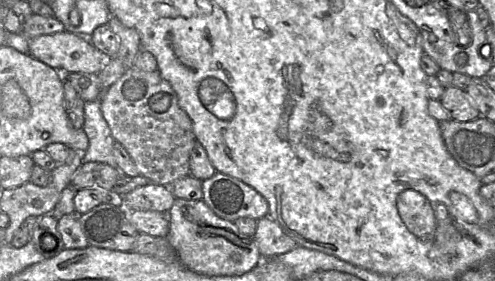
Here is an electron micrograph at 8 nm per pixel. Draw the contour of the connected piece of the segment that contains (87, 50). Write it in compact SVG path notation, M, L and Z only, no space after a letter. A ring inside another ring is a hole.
M69 31L29 39L30 55L61 73L99 73L107 56L89 39Z

